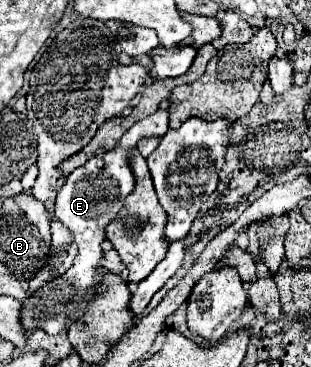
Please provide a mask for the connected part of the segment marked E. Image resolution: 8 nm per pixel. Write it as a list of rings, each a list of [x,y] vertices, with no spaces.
[[[158,109],[156,113],[140,119],[134,123],[122,139],[116,143],[114,149],[106,151],[104,155],[94,155],[90,157],[82,167],[74,169],[66,183],[62,185],[58,197],[56,197],[56,207],[54,207],[54,217],[60,219],[72,233],[76,245],[78,245],[78,257],[74,265],[60,277],[48,281],[44,287],[38,291],[30,293],[28,299],[22,303],[22,313],[20,313],[20,325],[26,333],[34,329],[42,329],[48,335],[56,335],[70,327],[84,311],[86,311],[86,299],[84,293],[94,287],[94,283],[100,281],[100,261],[102,261],[102,241],[106,239],[106,225],[118,215],[120,207],[124,205],[126,195],[132,193],[136,179],[130,167],[128,157],[136,149],[138,141],[164,135],[168,131],[168,111]]]

